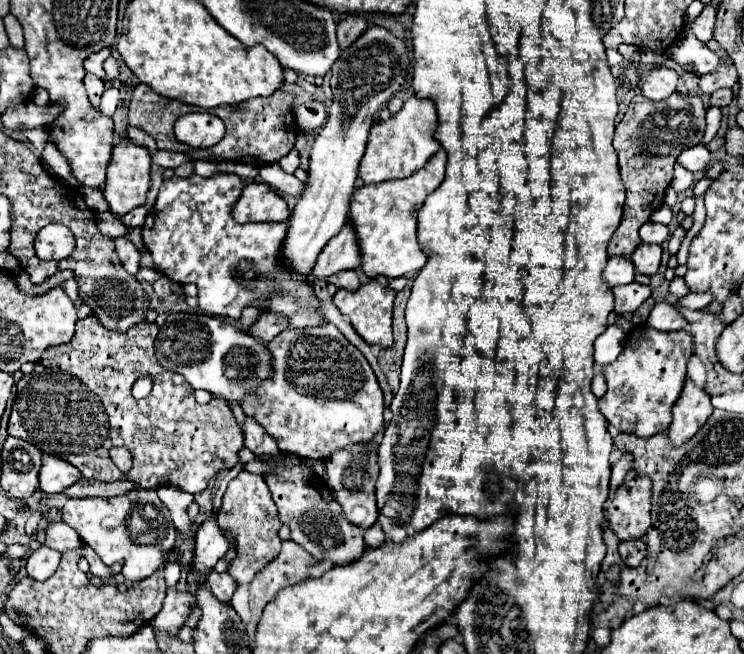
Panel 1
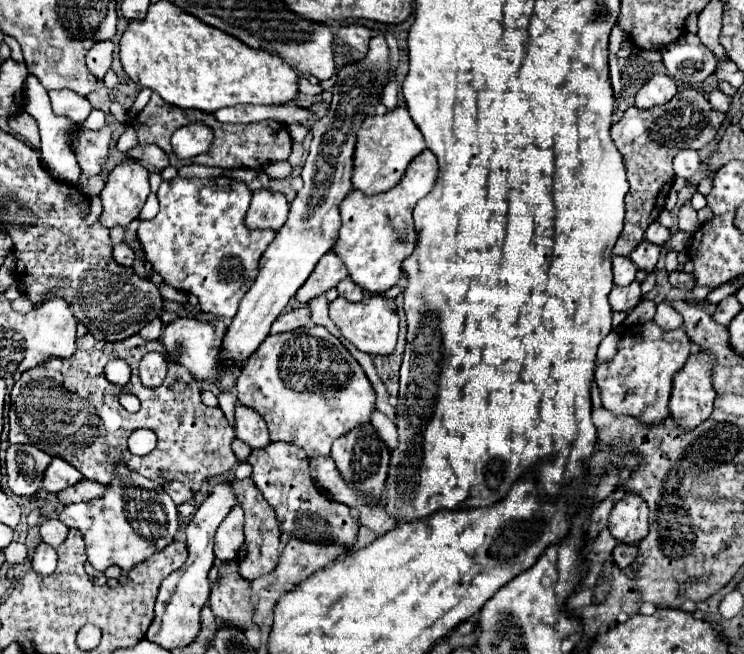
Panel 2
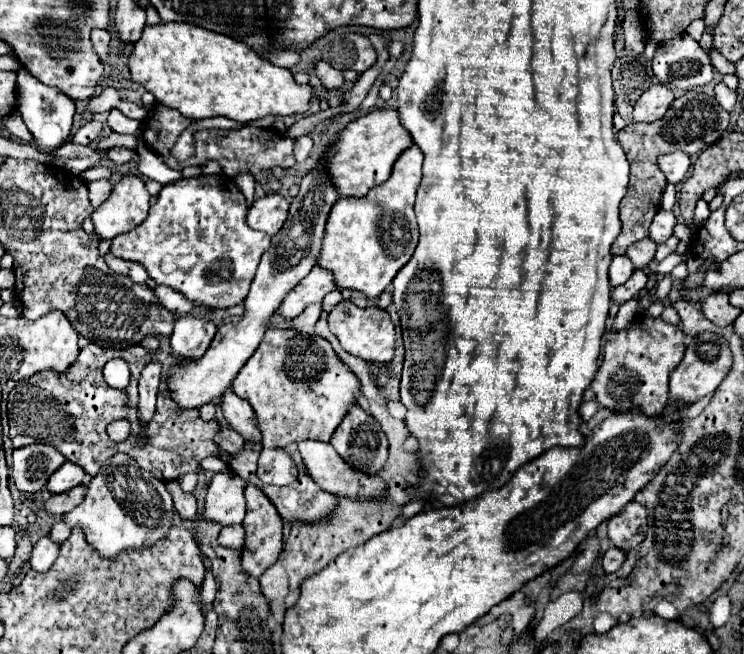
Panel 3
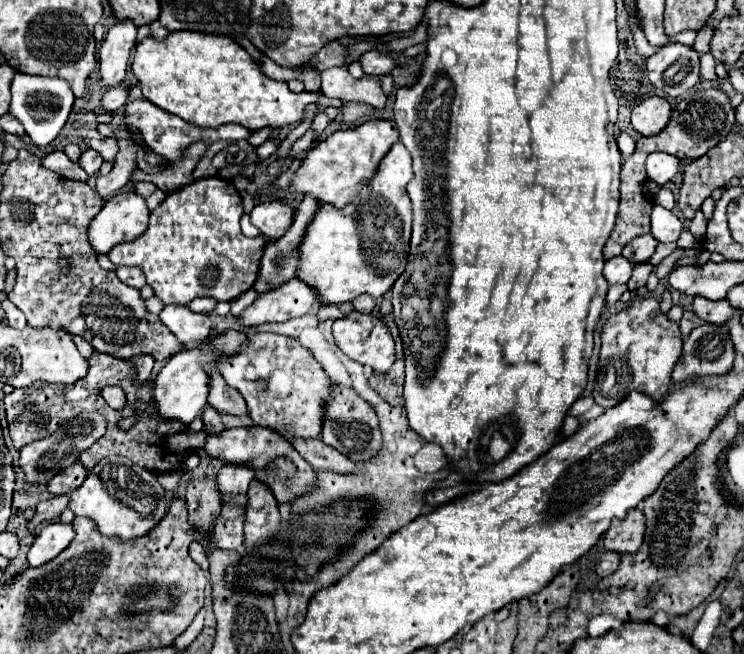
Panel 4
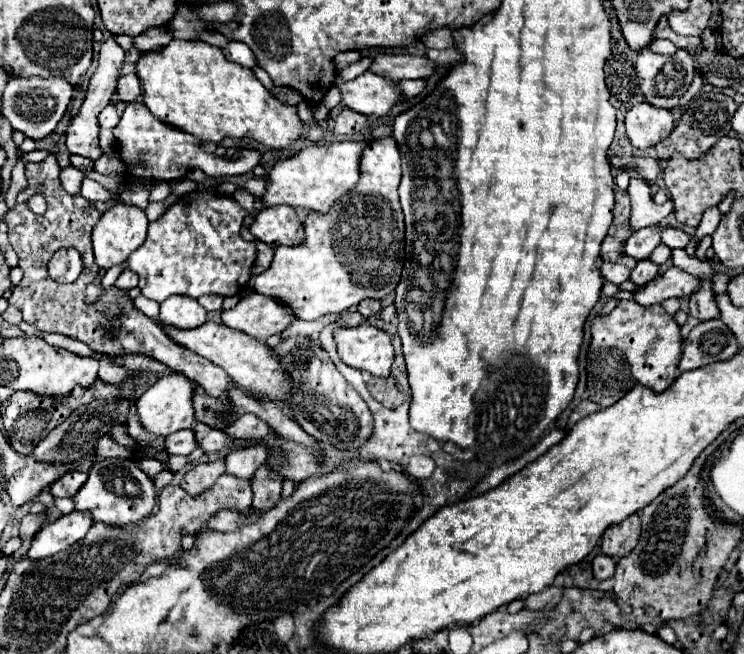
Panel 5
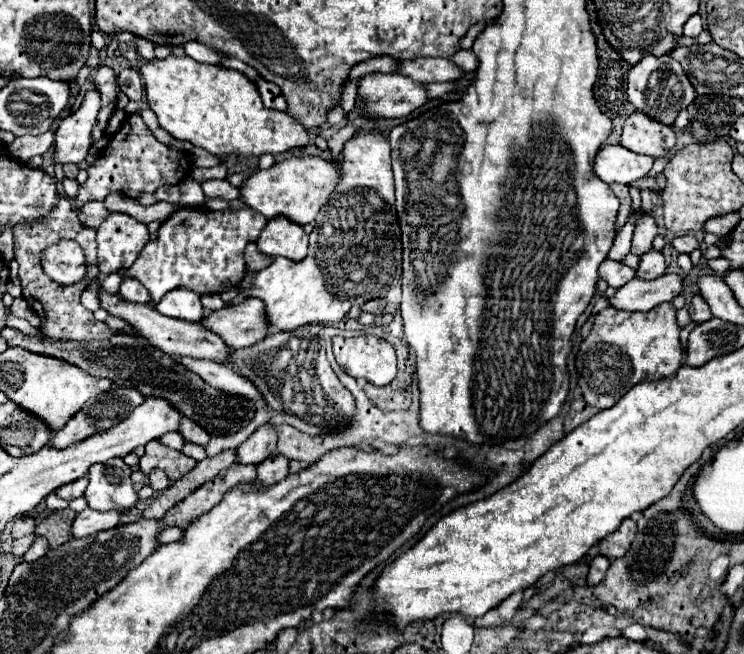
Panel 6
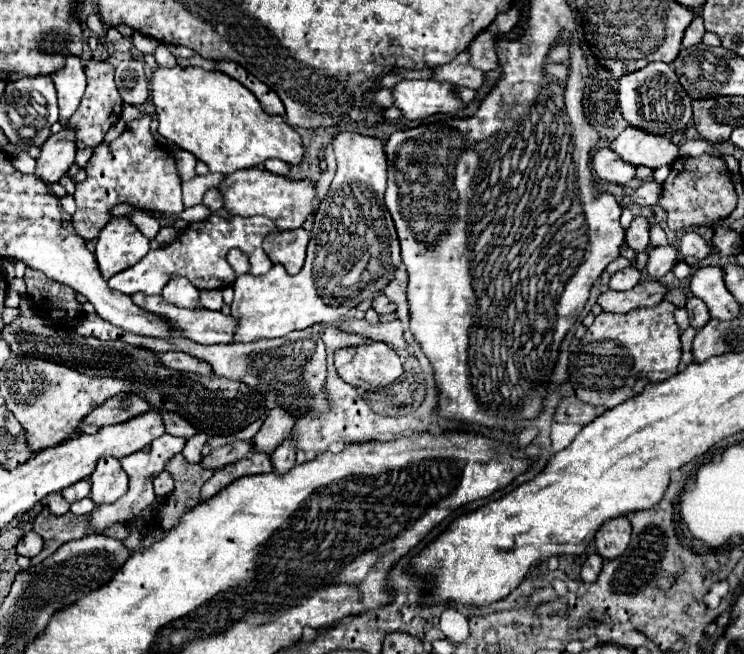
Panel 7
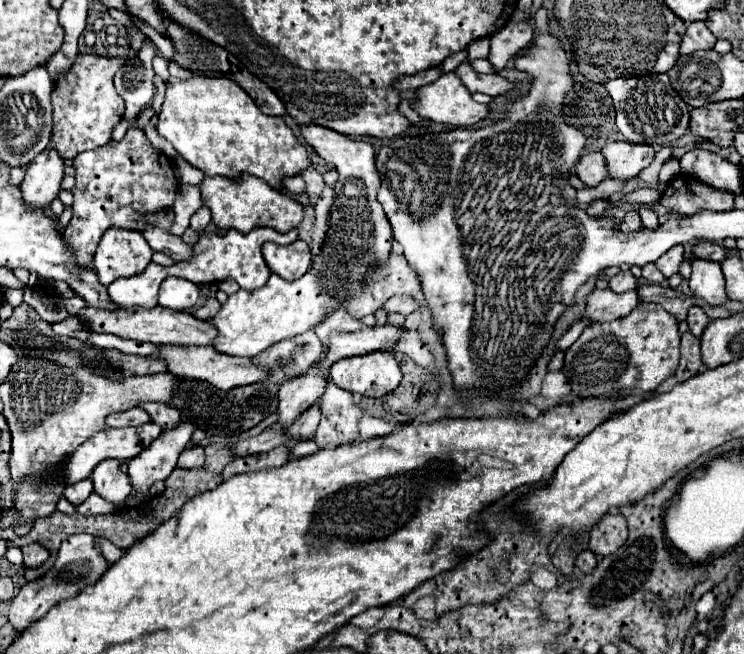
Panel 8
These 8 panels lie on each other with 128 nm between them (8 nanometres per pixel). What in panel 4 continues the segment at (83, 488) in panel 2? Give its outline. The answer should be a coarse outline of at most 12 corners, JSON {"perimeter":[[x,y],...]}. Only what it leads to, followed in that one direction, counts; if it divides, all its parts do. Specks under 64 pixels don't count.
{"perimeter":[[68,496],[38,502],[26,528],[34,536],[40,522],[58,520],[68,506]]}

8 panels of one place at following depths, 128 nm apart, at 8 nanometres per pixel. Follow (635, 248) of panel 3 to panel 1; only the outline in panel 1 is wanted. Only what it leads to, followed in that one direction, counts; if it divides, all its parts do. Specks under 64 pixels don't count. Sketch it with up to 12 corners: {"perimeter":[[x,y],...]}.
{"perimeter":[[640,244],[630,256],[640,274],[654,276],[662,248]]}

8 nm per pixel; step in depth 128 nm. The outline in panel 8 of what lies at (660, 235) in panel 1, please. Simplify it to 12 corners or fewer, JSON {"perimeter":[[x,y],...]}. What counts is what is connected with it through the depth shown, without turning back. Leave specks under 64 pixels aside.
{"perimeter":[[700,242],[694,256],[722,262],[726,248],[718,242]]}

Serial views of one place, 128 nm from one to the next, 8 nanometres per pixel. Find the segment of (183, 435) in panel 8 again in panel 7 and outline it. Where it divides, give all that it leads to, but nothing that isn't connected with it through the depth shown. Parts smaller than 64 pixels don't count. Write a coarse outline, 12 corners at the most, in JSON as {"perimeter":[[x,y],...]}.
{"perimeter":[[162,434],[122,458],[128,492],[90,514],[92,528],[128,522],[156,500],[154,478],[184,438]]}

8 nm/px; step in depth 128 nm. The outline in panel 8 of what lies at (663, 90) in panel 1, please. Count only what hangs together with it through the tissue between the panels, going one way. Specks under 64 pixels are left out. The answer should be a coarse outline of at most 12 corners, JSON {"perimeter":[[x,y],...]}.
{"perimeter":[[610,142],[608,178],[630,180],[654,160],[646,144]]}

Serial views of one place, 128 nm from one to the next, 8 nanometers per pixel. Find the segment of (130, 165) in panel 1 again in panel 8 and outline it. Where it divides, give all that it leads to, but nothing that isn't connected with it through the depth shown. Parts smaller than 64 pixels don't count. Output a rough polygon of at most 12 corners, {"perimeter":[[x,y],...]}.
{"perimeter":[[110,228],[96,250],[104,286],[144,272],[152,248],[138,232]]}

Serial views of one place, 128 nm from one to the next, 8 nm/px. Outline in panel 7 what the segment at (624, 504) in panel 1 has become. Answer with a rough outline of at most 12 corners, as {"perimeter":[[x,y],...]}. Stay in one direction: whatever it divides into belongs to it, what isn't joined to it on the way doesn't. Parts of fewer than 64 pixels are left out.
{"perimeter":[[626,516],[606,520],[594,538],[596,552],[608,560],[630,542]]}

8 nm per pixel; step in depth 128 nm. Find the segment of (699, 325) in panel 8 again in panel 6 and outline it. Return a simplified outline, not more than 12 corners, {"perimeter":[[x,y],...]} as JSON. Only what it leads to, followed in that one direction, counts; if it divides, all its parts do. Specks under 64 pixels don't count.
{"perimeter":[[702,296],[690,302],[690,318],[696,324],[712,318]]}

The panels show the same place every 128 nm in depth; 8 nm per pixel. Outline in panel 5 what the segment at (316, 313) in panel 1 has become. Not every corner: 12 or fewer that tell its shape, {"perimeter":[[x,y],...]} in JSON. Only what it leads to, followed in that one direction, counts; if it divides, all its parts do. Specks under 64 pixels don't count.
{"perimeter":[[214,190],[184,194],[126,266],[146,298],[234,296],[256,248]]}

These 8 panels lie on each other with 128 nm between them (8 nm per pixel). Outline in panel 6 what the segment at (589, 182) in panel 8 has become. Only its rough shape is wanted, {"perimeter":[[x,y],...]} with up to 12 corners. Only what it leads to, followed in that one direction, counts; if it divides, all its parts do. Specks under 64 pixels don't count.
{"perimeter":[[604,146],[594,172],[604,182],[632,184],[652,168],[652,158]]}

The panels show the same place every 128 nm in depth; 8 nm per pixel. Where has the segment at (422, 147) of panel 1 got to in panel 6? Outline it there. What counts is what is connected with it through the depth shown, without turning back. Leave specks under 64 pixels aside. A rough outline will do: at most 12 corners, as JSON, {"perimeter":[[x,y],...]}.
{"perimeter":[[288,158],[240,184],[268,220],[314,222],[338,164]]}

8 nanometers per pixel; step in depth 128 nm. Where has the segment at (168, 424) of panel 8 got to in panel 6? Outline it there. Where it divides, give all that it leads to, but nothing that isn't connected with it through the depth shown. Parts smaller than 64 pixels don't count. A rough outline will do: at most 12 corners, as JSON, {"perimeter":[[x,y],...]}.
{"perimeter":[[182,418],[178,432],[186,442],[206,446],[208,432]]}

